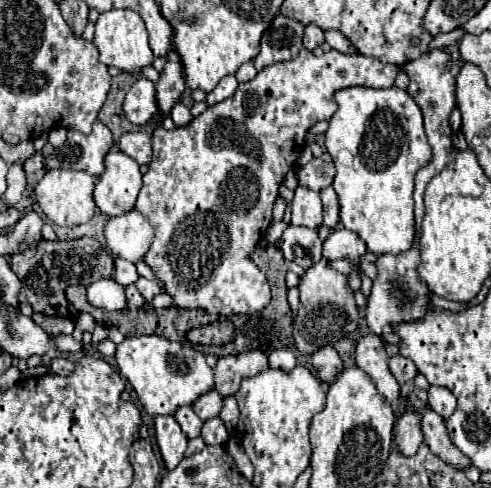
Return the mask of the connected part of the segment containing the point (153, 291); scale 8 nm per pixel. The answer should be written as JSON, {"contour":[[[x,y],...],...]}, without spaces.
{"contour":[[[138,278],[138,280],[136,280],[136,288],[140,290],[140,294],[142,294],[146,300],[154,298],[156,294],[160,294],[160,286],[158,286],[156,282],[152,282],[152,280],[146,280],[146,278]]]}

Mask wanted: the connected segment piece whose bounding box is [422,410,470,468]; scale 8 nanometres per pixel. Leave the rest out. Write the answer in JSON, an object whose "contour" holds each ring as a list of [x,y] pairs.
{"contour":[[[426,410],[426,412],[422,414],[422,434],[424,434],[424,440],[426,440],[426,444],[430,446],[430,450],[432,450],[436,456],[440,456],[444,462],[448,462],[448,464],[454,466],[454,468],[466,468],[466,466],[470,466],[468,458],[466,458],[464,454],[460,454],[460,452],[452,446],[448,434],[446,434],[444,418],[438,416],[436,412]]]}

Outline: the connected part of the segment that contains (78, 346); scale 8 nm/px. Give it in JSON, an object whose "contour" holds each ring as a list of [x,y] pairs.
{"contour":[[[60,336],[56,338],[56,346],[64,352],[78,352],[78,350],[84,350],[84,344],[82,342],[76,342],[72,336]]]}

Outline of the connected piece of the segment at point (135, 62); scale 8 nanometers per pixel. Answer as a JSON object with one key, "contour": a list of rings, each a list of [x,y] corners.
{"contour":[[[108,10],[100,14],[96,22],[94,46],[100,52],[100,62],[106,66],[114,66],[120,72],[140,72],[144,66],[150,66],[154,56],[148,44],[148,30],[142,22],[142,16],[134,10]]]}

